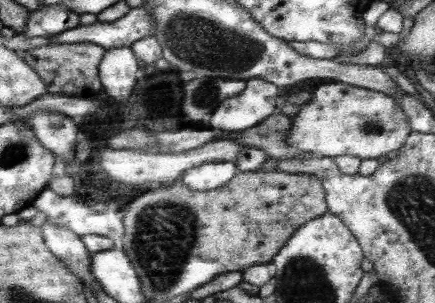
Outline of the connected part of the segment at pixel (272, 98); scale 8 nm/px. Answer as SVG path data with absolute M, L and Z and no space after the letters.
M249 78L246 89L223 100L211 114L209 128L236 133L265 121L277 108L282 91L259 78Z

